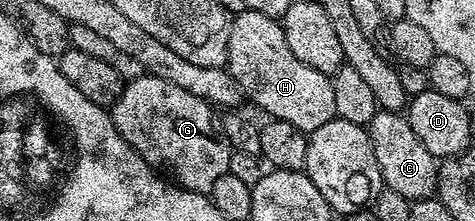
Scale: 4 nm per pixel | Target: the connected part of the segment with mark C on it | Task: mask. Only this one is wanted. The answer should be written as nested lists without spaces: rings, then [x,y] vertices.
[[[376,112],[371,123],[366,125],[373,142],[373,154],[377,154],[377,166],[381,170],[381,178],[386,187],[397,190],[406,200],[425,200],[436,195],[439,186],[439,164],[425,146],[421,146],[421,138],[413,134],[413,126],[409,126],[403,112]]]

